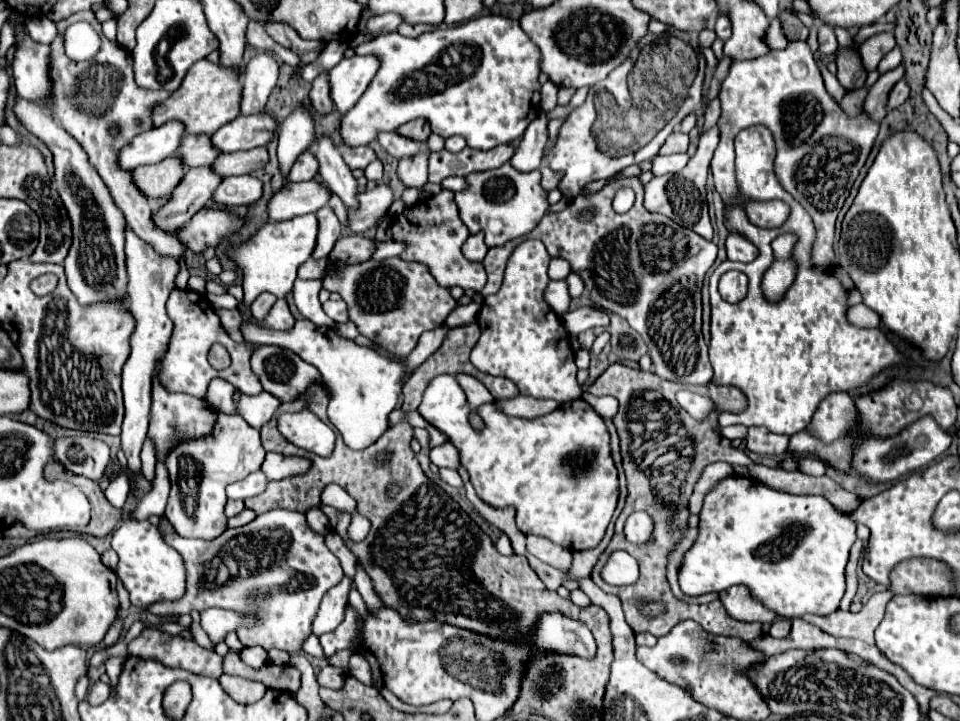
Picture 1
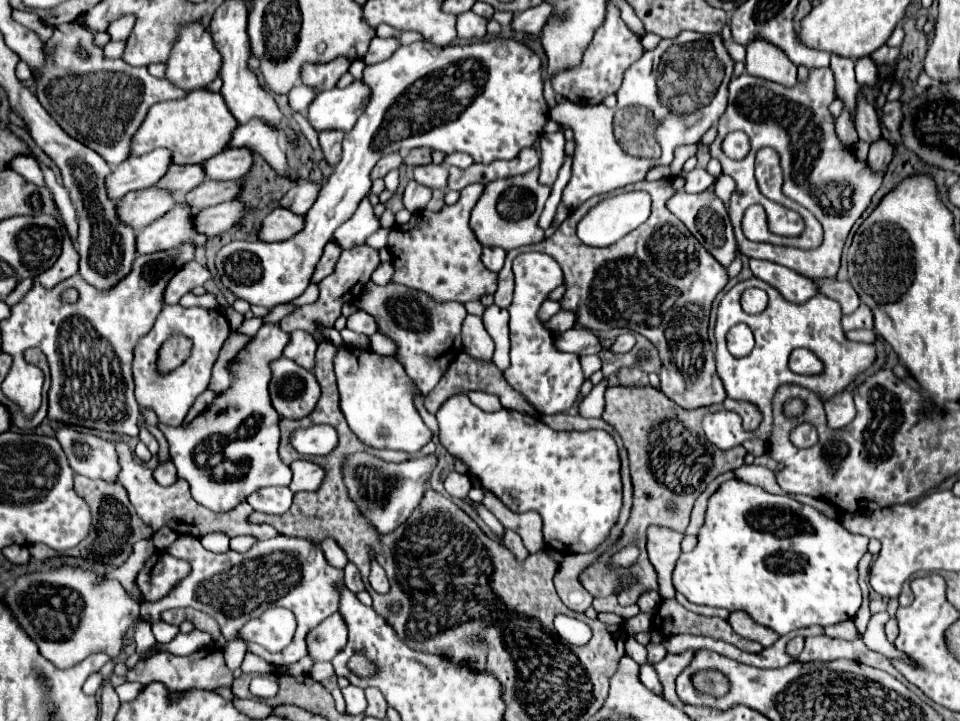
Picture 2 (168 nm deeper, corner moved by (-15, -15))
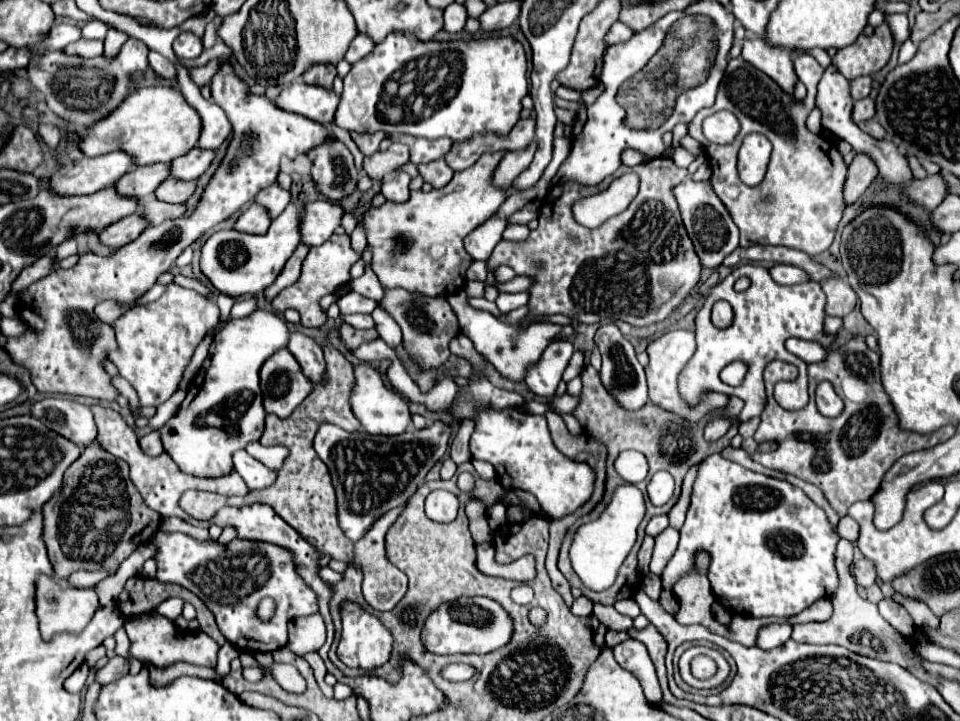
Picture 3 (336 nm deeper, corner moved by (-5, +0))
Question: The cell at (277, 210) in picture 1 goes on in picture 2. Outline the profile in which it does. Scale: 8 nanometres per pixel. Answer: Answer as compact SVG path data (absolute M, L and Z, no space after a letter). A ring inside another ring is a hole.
M274 208L260 230L260 240L264 242L276 242L276 240L288 240L296 232L304 228L304 216L296 216L288 212L288 208Z

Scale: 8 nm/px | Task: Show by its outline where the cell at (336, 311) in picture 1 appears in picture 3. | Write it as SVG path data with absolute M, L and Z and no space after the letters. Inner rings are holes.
M348 291L338 297L338 305L340 305L342 315L348 315L348 313L372 313L378 303L374 299L360 295L360 293Z

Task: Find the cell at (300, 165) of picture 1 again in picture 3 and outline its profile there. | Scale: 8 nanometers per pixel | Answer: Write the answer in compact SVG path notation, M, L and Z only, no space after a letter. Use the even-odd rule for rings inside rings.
M270 185L270 187L262 189L262 191L256 195L254 201L256 201L258 205L262 205L262 207L270 213L270 217L274 219L274 217L278 217L278 215L286 209L286 205L290 203L290 193L284 191L280 185Z

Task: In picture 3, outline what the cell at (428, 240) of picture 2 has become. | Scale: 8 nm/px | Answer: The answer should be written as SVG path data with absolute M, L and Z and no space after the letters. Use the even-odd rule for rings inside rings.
M486 153L486 157L478 159L478 165L454 173L444 189L430 193L412 191L406 203L386 201L358 217L372 251L372 269L384 287L402 287L428 297L450 295L464 289L466 269L472 257L466 253L462 241L508 199L508 193L492 185L494 169L504 155L506 153Z

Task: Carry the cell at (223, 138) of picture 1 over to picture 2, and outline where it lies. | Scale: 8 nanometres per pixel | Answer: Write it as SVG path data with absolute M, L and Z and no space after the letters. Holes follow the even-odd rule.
M226 148L204 164L204 172L212 180L236 180L252 168L252 158L250 148Z

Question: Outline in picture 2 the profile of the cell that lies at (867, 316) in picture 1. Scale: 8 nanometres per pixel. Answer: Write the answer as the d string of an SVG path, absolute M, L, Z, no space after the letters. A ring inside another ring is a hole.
M852 330L852 332L848 332L846 334L850 340L856 340L856 342L876 342L876 334L874 334L874 330Z

